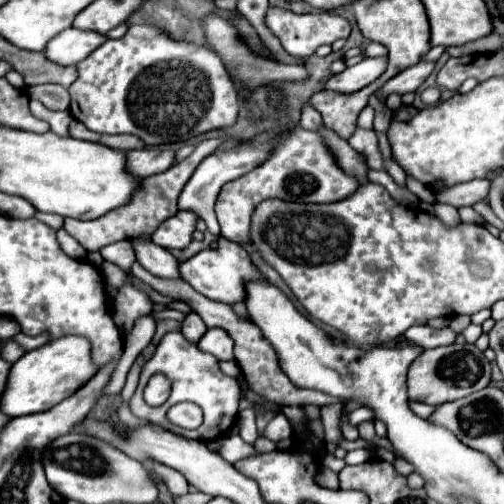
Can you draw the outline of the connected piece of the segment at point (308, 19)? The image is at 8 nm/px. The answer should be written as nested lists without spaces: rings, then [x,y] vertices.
[[[269,7],[267,15],[265,15],[265,25],[273,31],[273,35],[281,41],[283,49],[289,55],[297,55],[297,57],[309,57],[317,51],[317,47],[321,45],[331,45],[337,39],[347,39],[351,33],[351,25],[347,19],[329,13],[329,11],[321,11],[321,13],[305,13],[305,15],[297,15],[289,9],[281,9],[281,7]]]

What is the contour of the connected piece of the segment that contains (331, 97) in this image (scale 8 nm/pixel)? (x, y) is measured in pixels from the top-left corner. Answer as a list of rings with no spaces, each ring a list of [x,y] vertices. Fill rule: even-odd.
[[[365,89],[343,95],[333,91],[319,91],[311,97],[311,105],[323,115],[323,125],[337,131],[343,139],[349,139],[357,129],[357,117],[367,105]]]

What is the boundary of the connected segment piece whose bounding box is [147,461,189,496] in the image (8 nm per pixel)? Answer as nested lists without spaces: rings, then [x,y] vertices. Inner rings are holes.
[[[147,461],[147,467],[153,469],[153,471],[155,471],[155,467],[159,467],[157,475],[163,479],[163,483],[167,485],[168,490],[173,496],[181,496],[189,492],[189,484],[186,479],[183,478],[181,473],[173,471],[171,467],[167,467],[163,463],[157,463],[157,461]]]

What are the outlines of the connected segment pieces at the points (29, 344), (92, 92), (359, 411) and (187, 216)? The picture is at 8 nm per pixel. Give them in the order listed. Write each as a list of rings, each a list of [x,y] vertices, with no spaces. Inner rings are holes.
[[[17,333],[15,337],[13,337],[13,341],[15,343],[19,343],[25,351],[29,351],[29,349],[35,349],[35,347],[41,347],[41,345],[45,345],[47,341],[49,341],[49,337],[47,335],[39,335],[39,337],[27,337],[27,335],[23,335],[23,333]]]
[[[131,25],[125,37],[105,41],[77,63],[77,71],[79,79],[69,87],[69,111],[97,133],[131,133],[157,147],[237,121],[237,89],[219,55],[195,43],[179,43],[151,25]]]
[[[359,407],[354,411],[349,412],[348,415],[349,422],[352,425],[359,425],[363,421],[369,421],[374,419],[374,413],[371,409],[367,409],[367,407]]]
[[[177,211],[177,215],[165,219],[157,231],[153,233],[153,243],[169,249],[185,249],[191,241],[191,233],[195,231],[197,213],[193,211]]]

